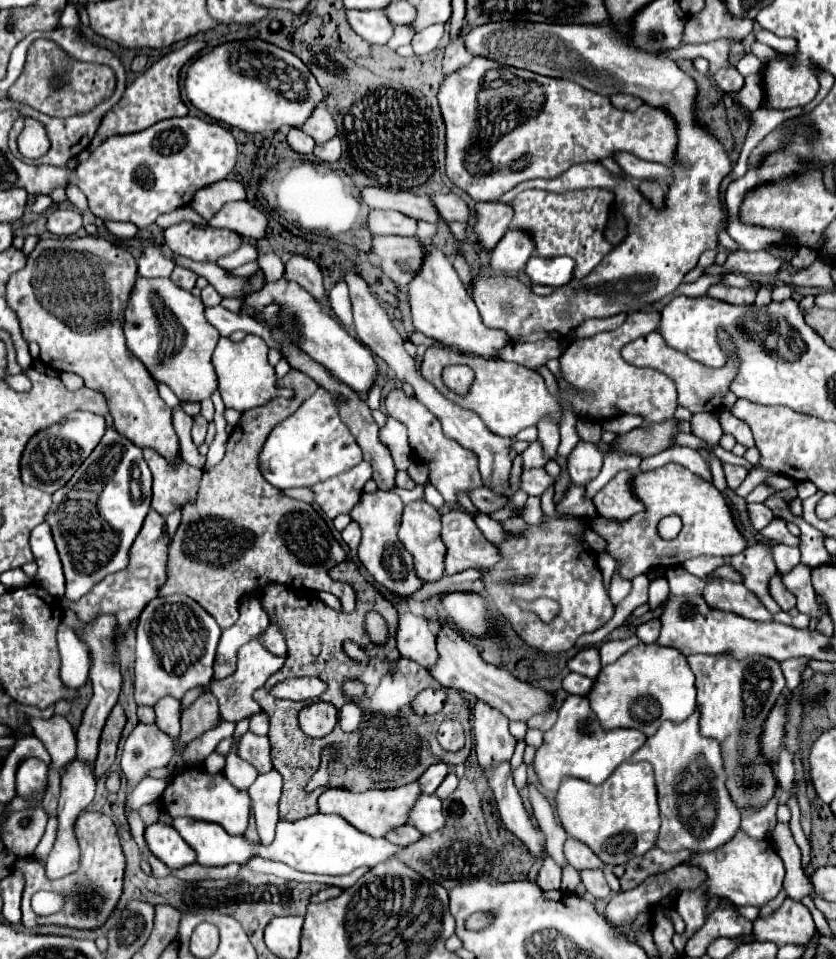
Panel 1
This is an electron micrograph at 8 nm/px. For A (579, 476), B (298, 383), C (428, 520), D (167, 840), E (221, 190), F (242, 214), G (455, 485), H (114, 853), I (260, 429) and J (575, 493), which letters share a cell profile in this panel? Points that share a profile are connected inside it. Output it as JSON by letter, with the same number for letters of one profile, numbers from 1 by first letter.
{"A":1,"B":2,"C":3,"D":4,"E":5,"F":6,"G":7,"H":8,"I":2,"J":9}

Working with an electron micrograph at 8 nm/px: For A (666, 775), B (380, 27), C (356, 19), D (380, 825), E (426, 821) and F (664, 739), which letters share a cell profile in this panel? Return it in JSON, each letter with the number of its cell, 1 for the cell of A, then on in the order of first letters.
{"A":1,"B":2,"C":2,"D":3,"E":4,"F":1}

